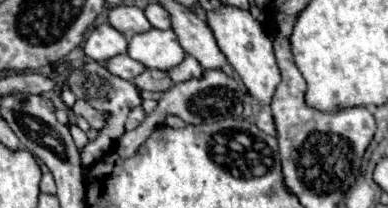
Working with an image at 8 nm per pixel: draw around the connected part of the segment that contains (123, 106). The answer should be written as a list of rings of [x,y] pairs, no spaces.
[[[93,60],[87,62],[87,64],[81,66],[81,68],[71,70],[71,72],[67,74],[67,78],[65,78],[65,84],[67,84],[67,88],[69,88],[77,98],[89,102],[93,108],[97,108],[97,110],[101,110],[101,112],[109,112],[109,126],[105,126],[105,128],[99,132],[97,140],[89,142],[89,144],[81,150],[81,166],[89,168],[89,166],[93,166],[93,162],[97,162],[97,160],[117,142],[117,138],[121,138],[121,134],[123,134],[123,124],[125,124],[125,118],[127,118],[129,110],[131,110],[133,106],[139,106],[139,104],[141,104],[139,90],[137,90],[131,82],[125,82],[123,78],[117,78],[117,76],[111,74],[103,64],[93,62]]]

